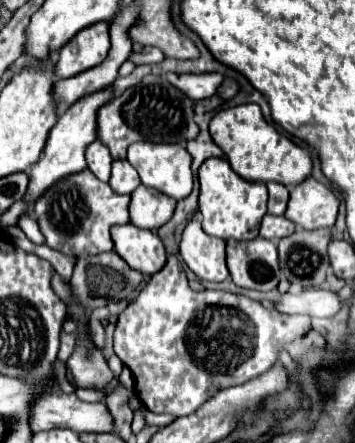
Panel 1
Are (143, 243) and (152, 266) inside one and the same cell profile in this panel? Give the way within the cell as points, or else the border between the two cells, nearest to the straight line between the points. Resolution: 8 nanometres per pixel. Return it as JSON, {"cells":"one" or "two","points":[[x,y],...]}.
{"cells":"one","points":[[139,252]]}

